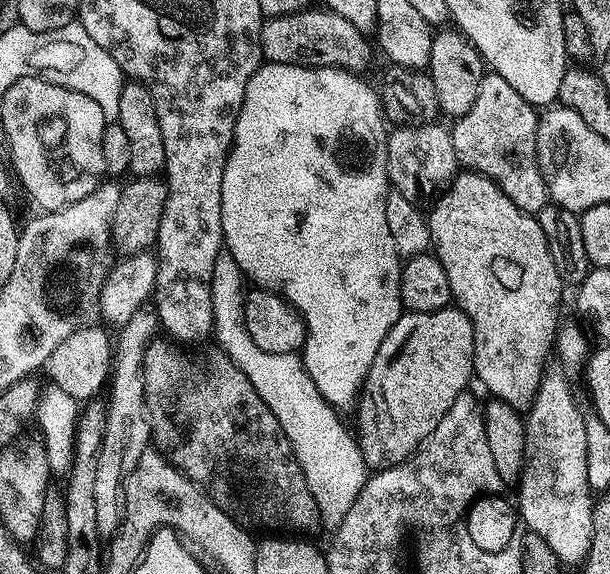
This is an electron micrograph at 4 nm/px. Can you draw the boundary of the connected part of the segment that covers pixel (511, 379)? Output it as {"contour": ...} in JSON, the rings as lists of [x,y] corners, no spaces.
{"contour":[[[460,172],[453,178],[451,186],[436,201],[436,207],[427,211],[428,227],[432,233],[432,246],[442,268],[446,268],[446,277],[450,280],[450,292],[452,302],[472,322],[474,328],[474,360],[472,368],[475,381],[481,382],[492,393],[491,397],[498,402],[510,404],[510,408],[526,412],[534,404],[538,396],[538,390],[544,380],[546,367],[549,365],[548,357],[553,357],[556,345],[556,335],[562,325],[560,319],[560,293],[566,289],[565,283],[560,277],[558,268],[554,268],[554,256],[550,256],[550,248],[546,244],[546,232],[542,232],[539,217],[522,212],[502,188],[498,188],[489,178],[483,178],[475,172]]]}

